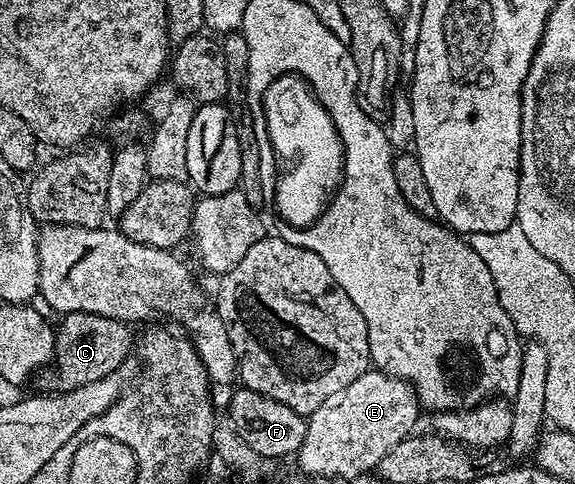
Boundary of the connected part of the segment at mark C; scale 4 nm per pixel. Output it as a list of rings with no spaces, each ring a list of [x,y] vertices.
[[[67,313],[59,321],[62,322],[56,325],[54,352],[58,381],[63,390],[84,387],[84,383],[104,379],[104,375],[115,373],[131,356],[136,337],[130,334],[131,326],[127,322],[91,313]]]

